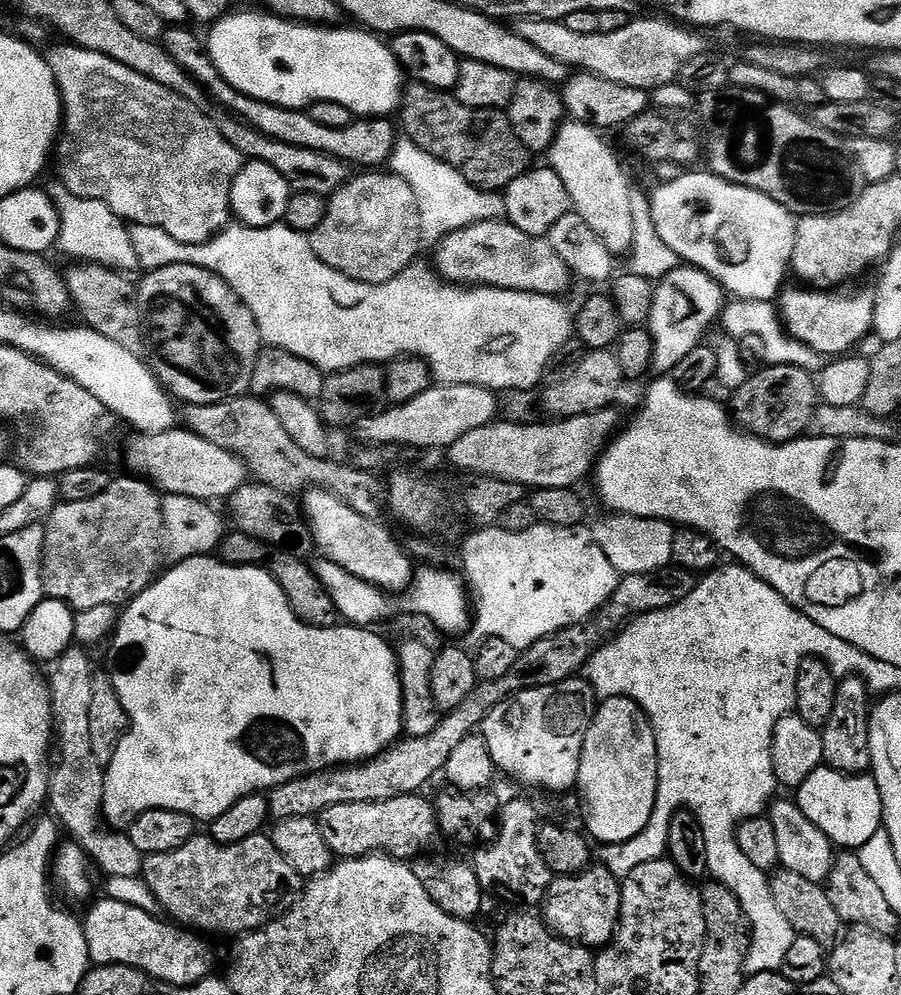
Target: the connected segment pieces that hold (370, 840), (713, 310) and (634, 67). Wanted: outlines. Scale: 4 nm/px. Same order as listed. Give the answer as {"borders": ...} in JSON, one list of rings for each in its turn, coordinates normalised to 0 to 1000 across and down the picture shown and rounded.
{"borders":[[[[458,798],[428,802],[428,806],[378,806],[375,810],[366,810],[353,821],[357,842],[362,842],[362,850],[366,850],[373,862],[395,864],[400,860],[425,858],[436,864],[456,865],[469,857],[466,855],[486,836],[481,805],[468,801]]],[[[752,267],[743,277],[731,282],[726,295],[726,308],[721,312],[718,331],[726,340],[726,364],[724,374],[744,376],[766,352],[782,345],[781,337],[790,325],[800,321],[806,307],[806,294],[799,284],[788,279],[777,269]]],[[[701,18],[695,26],[690,26],[690,30],[666,31],[664,34],[642,34],[620,20],[575,20],[570,31],[596,50],[602,50],[602,54],[619,58],[619,62],[633,70],[654,72],[657,76],[673,78],[673,82],[686,82],[690,86],[727,90],[751,83],[757,66],[784,50],[780,38],[772,33],[776,31],[765,31],[745,19],[736,19]]]]}

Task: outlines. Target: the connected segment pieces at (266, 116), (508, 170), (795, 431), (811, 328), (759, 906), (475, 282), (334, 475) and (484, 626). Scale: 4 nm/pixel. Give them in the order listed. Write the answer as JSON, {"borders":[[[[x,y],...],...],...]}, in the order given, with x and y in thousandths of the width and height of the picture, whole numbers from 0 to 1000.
{"borders":[[[[209,26],[188,27],[180,37],[180,43],[182,49],[189,54],[189,58],[193,58],[193,62],[198,62],[198,66],[202,66],[202,70],[206,70],[206,74],[211,74],[211,78],[215,78],[239,104],[241,101],[244,104],[241,106],[245,110],[272,121],[282,131],[286,131],[309,143],[317,143],[317,147],[335,147],[340,151],[353,151],[357,155],[366,155],[371,159],[382,162],[387,167],[401,165],[401,170],[404,171],[417,171],[434,162],[442,140],[441,126],[438,124],[435,126],[431,122],[434,120],[395,119],[392,120],[388,127],[384,127],[380,131],[370,131],[349,123],[349,119],[344,119],[341,112],[291,103],[286,98],[277,98],[260,86],[255,86],[255,82],[245,78],[242,66],[238,66],[231,53],[230,43],[225,39],[221,40],[209,29]]],[[[454,83],[448,90],[442,121],[452,140],[473,151],[473,155],[495,163],[501,169],[508,169],[517,183],[536,193],[558,194],[570,179],[592,168],[592,154],[577,142],[575,135],[570,135],[563,112],[535,109],[527,113],[522,107],[513,107],[501,91]]],[[[857,364],[848,369],[839,372],[845,374],[836,373],[830,382],[811,395],[810,414],[816,425],[825,433],[855,446],[875,446],[889,441],[896,435],[899,420],[903,420],[903,412],[910,407],[907,379],[886,368]]],[[[896,287],[871,288],[863,298],[869,327],[879,341],[916,360],[945,355],[969,333],[971,292],[966,288],[937,287],[931,291],[907,291]]],[[[808,565],[808,568],[806,567],[785,576],[774,586],[772,592],[766,597],[761,597],[761,601],[757,601],[757,605],[752,605],[739,613],[718,615],[717,618],[708,619],[705,623],[694,627],[687,637],[680,639],[675,646],[668,648],[653,662],[650,682],[661,692],[663,701],[698,699],[700,704],[708,706],[708,710],[716,716],[724,728],[726,742],[728,743],[728,757],[730,758],[728,809],[726,810],[726,818],[721,822],[721,826],[717,826],[717,834],[689,848],[669,849],[665,853],[664,864],[673,874],[696,879],[707,869],[721,866],[725,862],[736,861],[741,854],[741,827],[744,822],[749,816],[756,814],[769,816],[775,822],[775,826],[779,826],[779,838],[784,838],[786,875],[789,883],[796,888],[804,888],[808,891],[819,903],[824,915],[830,918],[832,948],[830,950],[830,960],[826,962],[827,974],[835,979],[861,977],[869,970],[872,958],[877,955],[877,947],[881,947],[881,943],[886,938],[877,931],[877,927],[872,927],[872,922],[868,919],[868,915],[863,915],[863,911],[859,911],[859,898],[857,897],[857,886],[853,877],[841,874],[841,870],[837,870],[837,866],[832,866],[832,862],[828,862],[828,858],[824,858],[824,850],[819,850],[817,832],[832,822],[849,819],[850,813],[858,807],[859,801],[862,799],[860,796],[863,795],[863,789],[859,778],[859,766],[857,765],[859,730],[863,730],[867,722],[876,719],[882,713],[886,669],[890,669],[892,662],[898,659],[898,652],[900,651],[897,650],[900,647],[908,646],[910,642],[916,642],[917,636],[912,633],[912,629],[908,629],[908,625],[895,621],[895,617],[890,617],[885,611],[877,609],[877,605],[872,605],[872,601],[868,601],[868,597],[863,597],[863,593],[859,593],[859,589],[846,585],[846,581],[841,581],[831,571],[827,571],[820,565]]],[[[559,219],[532,221],[529,225],[509,229],[487,242],[483,249],[483,272],[499,285],[560,289],[622,299],[637,284],[635,272],[607,239],[579,235],[579,231]]],[[[272,396],[248,402],[244,406],[210,406],[203,411],[202,422],[208,433],[220,436],[220,440],[229,440],[229,444],[255,452],[255,456],[270,464],[279,481],[300,488],[300,492],[333,501],[349,490],[356,490],[384,505],[388,513],[412,523],[417,523],[421,515],[427,514],[428,486],[418,475],[403,474],[390,464],[376,466],[373,460],[358,462],[340,456],[340,452],[331,449],[326,440],[313,432],[313,424],[296,401]]],[[[597,525],[588,533],[579,533],[578,535],[567,535],[554,529],[533,529],[527,534],[525,539],[516,541],[515,548],[511,551],[511,563],[515,566],[516,576],[514,575],[514,578],[522,588],[523,598],[526,600],[526,622],[522,628],[522,639],[525,639],[528,645],[536,644],[538,641],[557,641],[557,645],[566,645],[566,649],[570,649],[574,653],[593,649],[593,645],[597,645],[619,633],[654,623],[679,600],[690,582],[688,576],[681,573],[681,569],[677,569],[677,561],[673,561],[673,557],[668,557],[668,549],[664,549],[664,545],[659,545],[656,534],[648,529],[616,531],[609,527]]]]}

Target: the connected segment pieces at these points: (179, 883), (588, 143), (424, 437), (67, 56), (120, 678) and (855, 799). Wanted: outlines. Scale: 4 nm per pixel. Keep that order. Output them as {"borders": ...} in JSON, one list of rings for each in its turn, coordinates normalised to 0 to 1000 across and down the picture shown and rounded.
{"borders":[[[[219,838],[206,850],[198,850],[198,854],[189,854],[184,858],[161,860],[158,883],[171,898],[176,912],[190,922],[196,930],[222,939],[231,937],[262,937],[274,939],[292,933],[302,925],[316,921],[333,904],[340,888],[339,885],[309,858],[301,839],[290,838],[273,842],[273,846],[243,848],[230,838]]],[[[627,123],[614,143],[610,150],[610,168],[628,183],[628,191],[635,200],[636,210],[646,219],[650,219],[650,224],[655,226],[673,243],[673,251],[677,251],[680,258],[696,258],[701,251],[704,243],[704,207],[701,206],[701,195],[704,186],[697,182],[697,177],[693,174],[693,169],[688,166],[688,161],[684,158],[684,153],[669,141],[667,134],[658,129],[656,125],[642,125],[638,123]]],[[[494,386],[492,388],[481,388],[473,392],[473,396],[464,396],[459,404],[451,404],[432,409],[420,418],[400,423],[397,433],[404,437],[405,443],[414,446],[443,446],[450,451],[456,450],[493,450],[501,451],[508,440],[514,440],[516,436],[522,436],[522,432],[531,432],[531,428],[539,428],[552,421],[555,406],[552,395],[544,390],[536,390],[529,386]]],[[[67,42],[63,48],[51,52],[51,59],[62,79],[62,89],[67,92],[69,106],[70,136],[65,138],[64,152],[60,157],[60,165],[67,168],[64,180],[69,184],[91,199],[115,203],[129,217],[143,226],[173,227],[184,231],[184,235],[189,235],[189,239],[198,239],[198,243],[228,245],[230,241],[234,241],[235,238],[253,228],[257,217],[257,184],[267,171],[269,158],[264,151],[260,151],[260,147],[255,147],[255,143],[251,143],[251,139],[246,139],[234,116],[228,110],[215,107],[209,101],[203,101],[198,94],[184,90],[184,86],[144,70],[144,66],[140,66],[135,62],[127,62],[127,58],[118,58],[118,54],[109,54],[104,50],[85,48],[79,42]]],[[[234,558],[212,560],[200,566],[192,566],[164,592],[153,597],[132,616],[129,632],[122,639],[122,678],[127,685],[127,693],[131,693],[131,702],[135,702],[143,730],[142,737],[135,742],[127,762],[118,770],[114,823],[117,820],[124,827],[121,829],[125,833],[138,834],[155,817],[183,812],[198,814],[219,826],[233,826],[242,818],[251,818],[251,814],[271,800],[292,797],[311,788],[343,780],[346,776],[402,768],[405,764],[414,764],[426,753],[435,751],[445,743],[448,734],[444,666],[440,664],[438,652],[432,650],[417,635],[421,634],[408,629],[345,631],[344,628],[337,627],[326,617],[313,589],[309,589],[306,582],[292,569],[250,567],[248,563]]],[[[911,770],[903,774],[903,778],[899,778],[899,782],[895,782],[895,786],[890,786],[888,792],[882,793],[881,803],[890,818],[895,818],[895,822],[899,822],[899,826],[903,826],[903,830],[908,830],[908,834],[912,834],[912,838],[917,838],[917,842],[932,854],[952,854],[961,850],[961,846],[966,846],[966,842],[974,838],[981,826],[979,798],[974,794],[974,786],[966,778],[941,780],[938,776]]]]}

